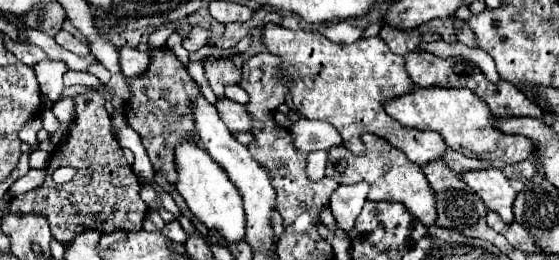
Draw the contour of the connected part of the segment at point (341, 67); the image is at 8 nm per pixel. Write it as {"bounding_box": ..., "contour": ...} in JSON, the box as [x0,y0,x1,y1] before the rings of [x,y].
{"bounding_box":[263,24,449,166],"contour":[[[267,24],[263,42],[271,54],[281,58],[281,64],[293,76],[291,98],[295,110],[309,120],[325,120],[333,124],[343,136],[345,148],[349,148],[353,154],[365,154],[365,144],[361,142],[363,134],[385,138],[419,166],[441,160],[441,154],[449,150],[439,134],[405,128],[385,112],[383,104],[387,100],[405,96],[413,92],[415,86],[405,70],[403,56],[393,54],[379,36],[363,37],[351,44],[335,44],[317,32],[289,30]]]}

